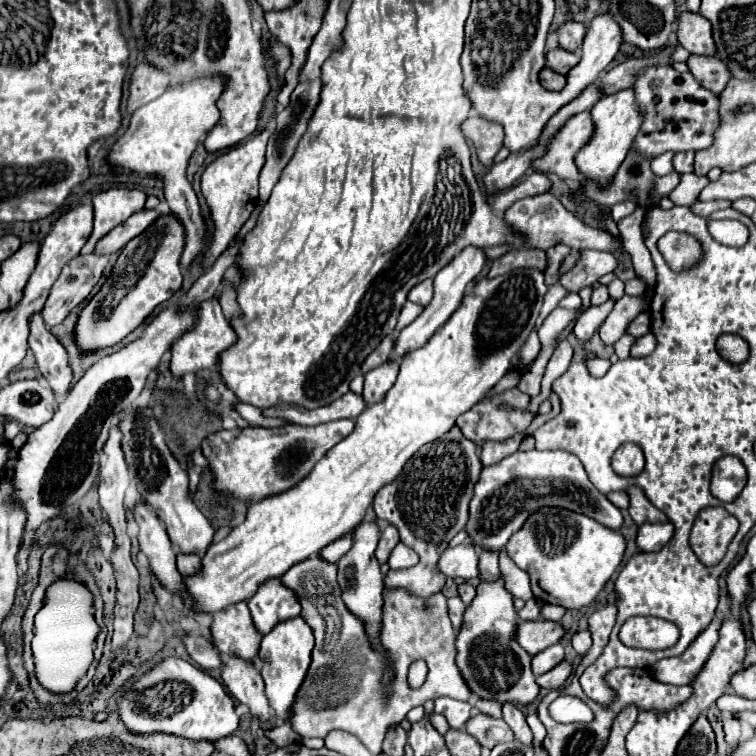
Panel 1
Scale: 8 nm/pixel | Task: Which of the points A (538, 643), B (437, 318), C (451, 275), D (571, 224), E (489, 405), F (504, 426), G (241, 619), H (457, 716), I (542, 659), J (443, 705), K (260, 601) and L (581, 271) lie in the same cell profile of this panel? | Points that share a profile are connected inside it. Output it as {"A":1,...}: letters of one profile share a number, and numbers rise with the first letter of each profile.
{"A":1,"B":2,"C":2,"D":3,"E":4,"F":4,"G":5,"H":6,"I":7,"J":6,"K":8,"L":9}

